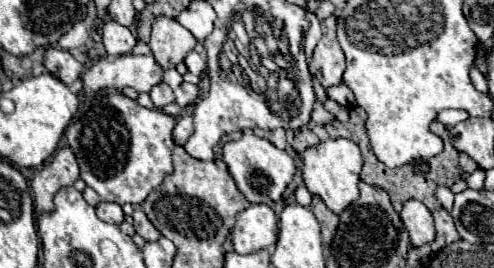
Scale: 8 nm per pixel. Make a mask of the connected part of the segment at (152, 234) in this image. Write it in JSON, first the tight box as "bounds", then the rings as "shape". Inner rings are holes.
{"bounds":[133,206,161,242],"shape":[[[135,206],[135,212],[133,212],[133,226],[137,230],[137,234],[145,240],[145,242],[155,242],[161,238],[159,230],[147,220],[147,216],[143,214],[141,206]]]}

